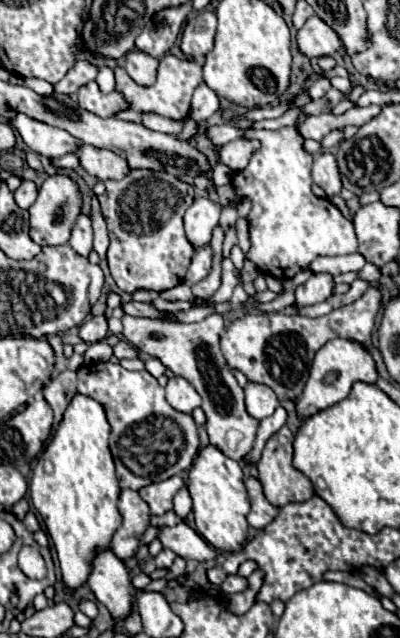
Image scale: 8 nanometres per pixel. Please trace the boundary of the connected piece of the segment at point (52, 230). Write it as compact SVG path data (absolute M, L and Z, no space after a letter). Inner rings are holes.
M54 174L44 180L38 190L38 200L30 206L30 238L40 246L62 246L68 242L76 218L82 214L82 196L76 180L64 174Z

